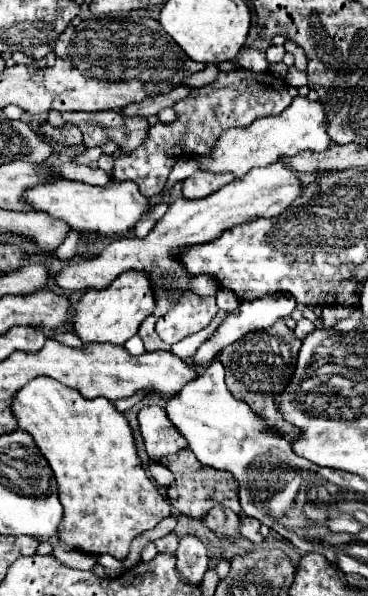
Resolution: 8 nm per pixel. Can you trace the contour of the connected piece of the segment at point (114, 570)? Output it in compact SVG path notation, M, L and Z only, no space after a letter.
M109 554L97 556L97 564L101 564L105 568L105 572L109 572L109 576L119 576L125 570L123 562L119 562L117 558L113 558Z

